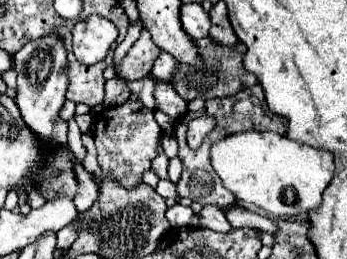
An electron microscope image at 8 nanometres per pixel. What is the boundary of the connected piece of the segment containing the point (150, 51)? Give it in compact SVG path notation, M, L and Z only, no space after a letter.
M143 29L141 37L127 51L121 65L119 67L115 65L115 75L125 79L125 81L143 79L143 77L147 77L151 73L151 67L153 67L157 55L159 55L159 47L153 43L147 29Z

